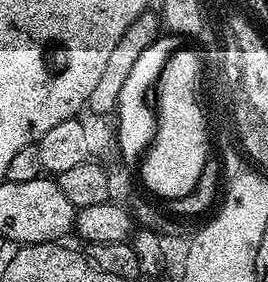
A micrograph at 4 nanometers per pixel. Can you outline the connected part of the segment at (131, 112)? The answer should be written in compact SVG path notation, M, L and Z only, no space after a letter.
M161 34L156 37L142 55L134 61L130 75L126 77L126 83L122 86L122 94L118 94L118 106L114 113L116 120L116 144L120 147L120 156L126 163L132 166L139 165L144 159L145 152L152 145L156 136L156 110L154 107L154 89L160 80L164 64L182 46L179 35Z

